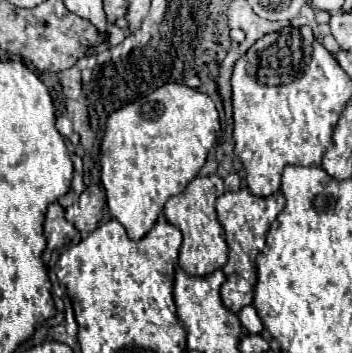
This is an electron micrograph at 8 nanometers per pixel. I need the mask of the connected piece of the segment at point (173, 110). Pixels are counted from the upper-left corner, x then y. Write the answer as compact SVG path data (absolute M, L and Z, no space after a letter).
M169 82L151 92L149 96L125 108L113 112L107 120L105 136L101 140L101 184L107 192L107 206L113 218L117 218L131 240L143 238L151 226L157 222L165 202L183 192L187 184L199 174L201 166L207 160L209 150L217 144L217 134L221 132L219 114L213 100L185 84Z

